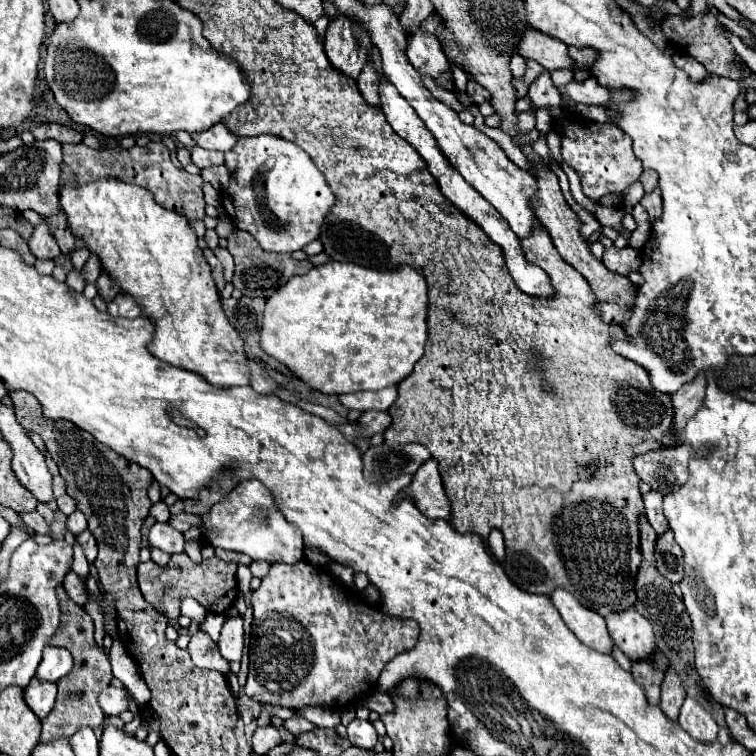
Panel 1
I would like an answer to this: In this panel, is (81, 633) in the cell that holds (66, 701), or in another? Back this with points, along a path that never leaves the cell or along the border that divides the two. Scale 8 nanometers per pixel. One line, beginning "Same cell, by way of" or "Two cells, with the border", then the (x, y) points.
Same cell, by way of (73, 680)

